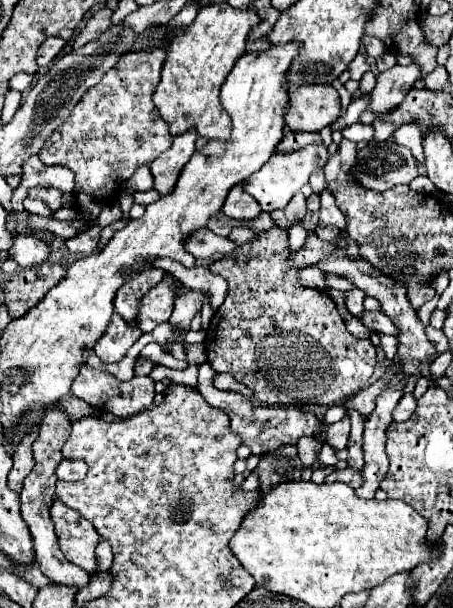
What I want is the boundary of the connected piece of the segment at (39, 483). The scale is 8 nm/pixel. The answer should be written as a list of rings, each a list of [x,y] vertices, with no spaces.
[[[56,407],[52,411],[48,411],[42,419],[42,427],[40,427],[40,435],[34,441],[34,459],[36,465],[34,469],[28,473],[28,477],[24,479],[24,487],[20,491],[20,499],[22,499],[22,519],[26,521],[30,533],[32,533],[32,541],[34,541],[34,553],[36,553],[36,563],[40,567],[40,571],[54,583],[58,585],[66,585],[66,587],[74,587],[76,591],[84,589],[90,583],[90,575],[80,569],[78,565],[66,561],[66,557],[62,555],[60,547],[58,547],[58,535],[54,533],[54,521],[50,519],[50,507],[54,501],[54,485],[56,485],[56,467],[58,461],[62,461],[62,445],[66,443],[68,435],[70,435],[70,419],[66,417],[66,413]]]

